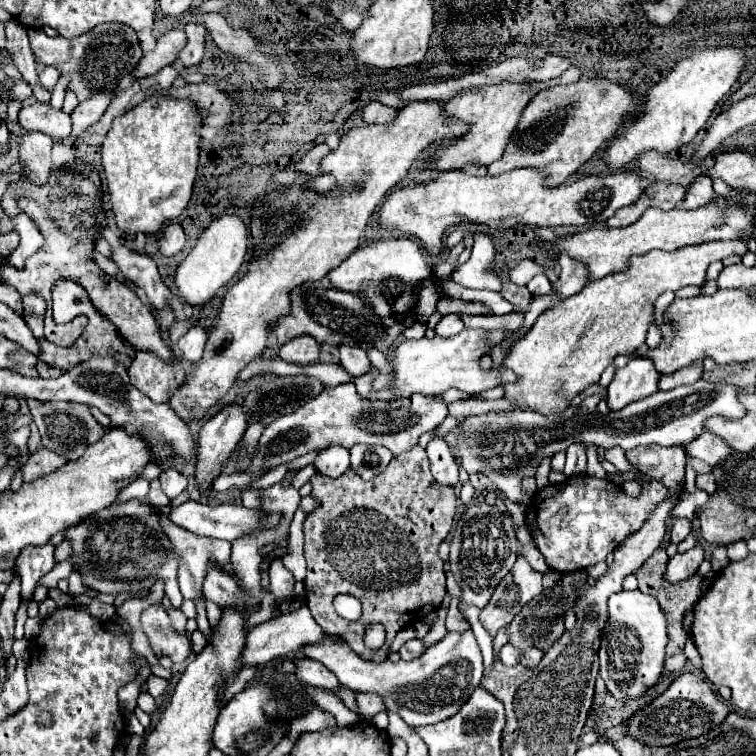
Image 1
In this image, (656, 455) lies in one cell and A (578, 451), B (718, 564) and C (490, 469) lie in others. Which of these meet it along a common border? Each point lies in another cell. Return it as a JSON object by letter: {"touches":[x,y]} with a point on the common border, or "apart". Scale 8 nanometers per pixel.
{"A":"apart","B":"apart","C":{"touches":[655,444]}}

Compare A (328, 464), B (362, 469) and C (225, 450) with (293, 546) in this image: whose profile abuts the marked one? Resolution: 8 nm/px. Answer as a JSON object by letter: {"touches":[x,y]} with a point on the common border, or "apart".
{"A":"apart","B":"apart","C":"apart"}

